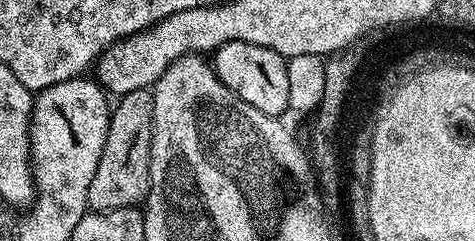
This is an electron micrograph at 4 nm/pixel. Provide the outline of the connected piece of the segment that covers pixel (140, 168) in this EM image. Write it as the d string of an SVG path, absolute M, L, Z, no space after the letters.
M141 89L121 94L119 101L122 102L119 105L117 102L113 106L108 127L108 139L104 143L104 151L100 155L100 163L96 167L96 175L92 175L92 187L88 187L88 206L96 213L141 206L150 190L150 148L154 130L154 94L150 89Z

